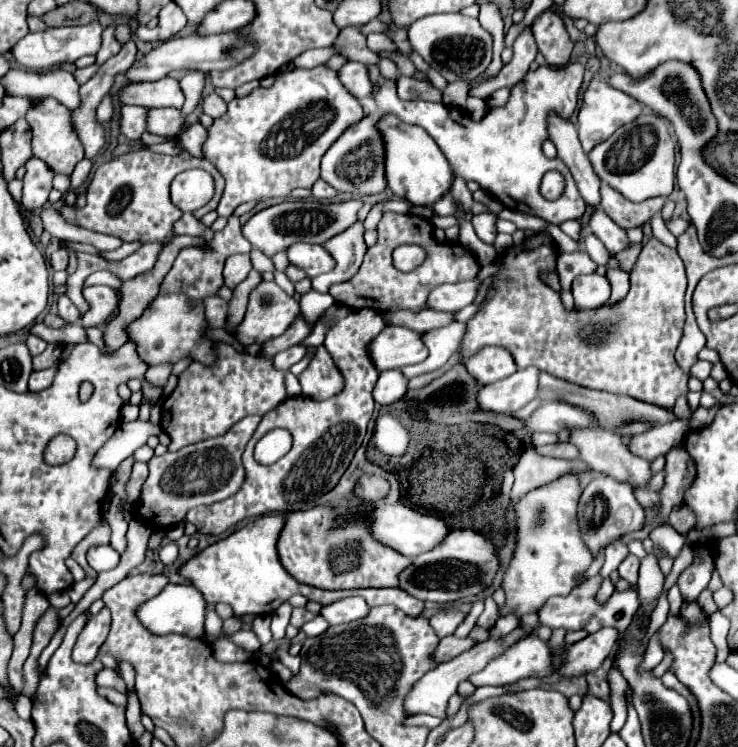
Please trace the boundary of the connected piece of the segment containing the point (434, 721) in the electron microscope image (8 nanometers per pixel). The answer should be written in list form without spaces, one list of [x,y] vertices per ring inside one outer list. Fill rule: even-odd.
[[[418,714],[414,716],[407,717],[404,720],[404,725],[407,726],[425,726],[430,729],[433,729],[440,725],[442,720],[437,717],[433,717],[426,714]]]

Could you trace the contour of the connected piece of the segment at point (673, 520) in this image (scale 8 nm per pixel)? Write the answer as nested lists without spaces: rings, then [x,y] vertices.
[[[678,505],[678,507],[672,509],[668,521],[670,521],[670,525],[672,525],[676,531],[686,533],[686,531],[690,531],[690,529],[694,527],[696,517],[694,517],[694,513],[692,513],[686,505]]]

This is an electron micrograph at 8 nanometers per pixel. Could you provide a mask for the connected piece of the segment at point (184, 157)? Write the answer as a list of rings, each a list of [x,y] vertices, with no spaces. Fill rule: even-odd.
[[[136,149],[102,163],[90,181],[86,207],[62,205],[60,213],[68,223],[76,227],[116,235],[122,241],[142,241],[142,243],[166,241],[172,233],[172,223],[182,217],[182,211],[170,201],[170,183],[180,171],[186,169],[206,169],[214,177],[216,187],[214,197],[206,203],[206,207],[194,211],[194,217],[202,217],[204,213],[216,209],[222,197],[224,179],[216,171],[216,167],[206,159],[190,155],[188,151],[182,151],[180,155],[160,155],[148,149]]]

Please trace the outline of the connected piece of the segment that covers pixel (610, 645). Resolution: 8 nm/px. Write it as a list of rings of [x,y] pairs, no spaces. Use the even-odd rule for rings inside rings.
[[[602,627],[600,631],[588,635],[586,639],[568,645],[568,663],[556,671],[564,679],[576,679],[596,671],[604,659],[614,653],[618,641],[618,631],[612,627]]]

